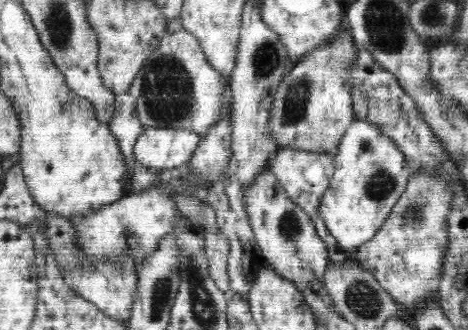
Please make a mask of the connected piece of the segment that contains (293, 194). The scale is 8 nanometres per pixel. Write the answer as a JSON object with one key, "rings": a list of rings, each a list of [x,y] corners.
{"rings":[[[286,147],[275,148],[272,158],[269,159],[268,167],[276,175],[278,182],[290,199],[298,204],[304,212],[308,213],[322,242],[327,244],[327,248],[331,253],[336,253],[338,251],[336,238],[330,234],[326,223],[324,223],[322,217],[320,217],[320,213],[318,213],[322,196],[328,190],[330,179],[335,171],[334,153],[306,152],[302,149]]]}

